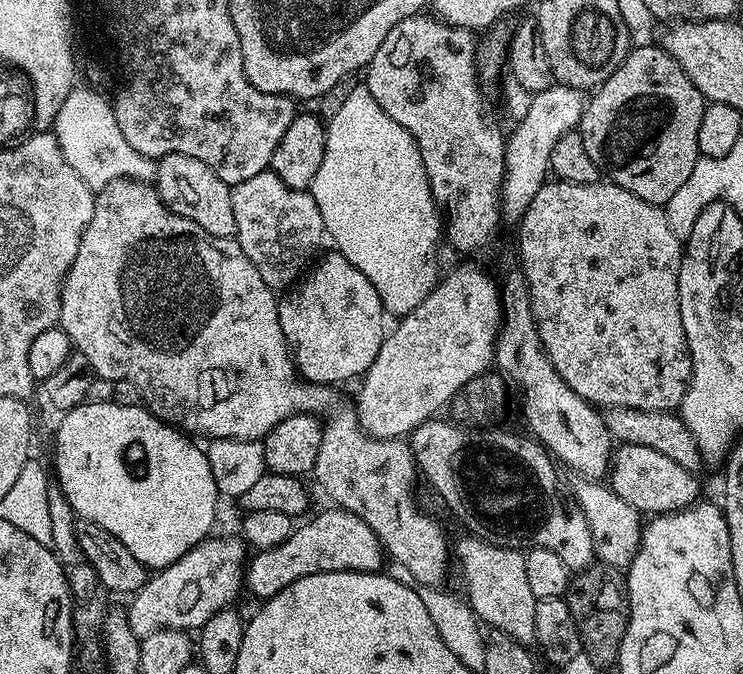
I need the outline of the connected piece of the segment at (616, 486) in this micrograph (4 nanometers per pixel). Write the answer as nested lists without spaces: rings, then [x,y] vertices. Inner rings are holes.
[[[620,444],[612,454],[610,487],[622,502],[630,502],[642,514],[671,514],[697,503],[701,496],[696,479],[693,473],[682,470],[678,462],[658,454],[658,450],[650,450],[650,446]]]

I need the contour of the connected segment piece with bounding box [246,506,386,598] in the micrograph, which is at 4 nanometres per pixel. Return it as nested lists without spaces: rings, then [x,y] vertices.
[[[329,507],[329,512],[320,512],[308,520],[293,536],[285,538],[273,548],[261,547],[256,557],[246,564],[246,588],[259,598],[267,598],[286,590],[298,578],[323,572],[378,572],[386,553],[380,547],[380,539],[353,512]]]

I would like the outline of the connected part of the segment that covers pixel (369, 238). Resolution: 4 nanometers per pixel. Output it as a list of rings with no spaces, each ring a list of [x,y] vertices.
[[[353,87],[338,114],[327,121],[322,164],[310,191],[322,210],[325,233],[336,243],[335,251],[362,270],[380,295],[385,313],[403,318],[436,289],[436,247],[440,240],[442,244],[442,216],[426,178],[426,166],[422,166],[422,154],[412,135],[374,102],[368,87]]]

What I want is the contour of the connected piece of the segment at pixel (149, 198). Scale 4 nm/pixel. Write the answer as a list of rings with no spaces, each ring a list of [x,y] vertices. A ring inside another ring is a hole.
[[[115,180],[105,188],[99,189],[95,193],[95,198],[92,221],[84,231],[78,254],[64,278],[58,324],[71,338],[73,349],[88,359],[97,376],[107,380],[130,378],[130,382],[138,382],[144,395],[144,404],[152,415],[185,433],[195,434],[197,437],[208,436],[209,441],[228,439],[259,441],[275,426],[278,414],[322,413],[323,408],[332,400],[333,389],[322,384],[310,384],[300,378],[292,381],[292,376],[294,377],[292,353],[282,334],[277,293],[270,286],[266,286],[266,282],[262,282],[262,274],[258,274],[254,262],[246,258],[235,238],[206,234],[206,230],[202,230],[198,222],[190,222],[190,218],[182,218],[174,214],[172,209],[161,202],[155,187],[142,180]]]

